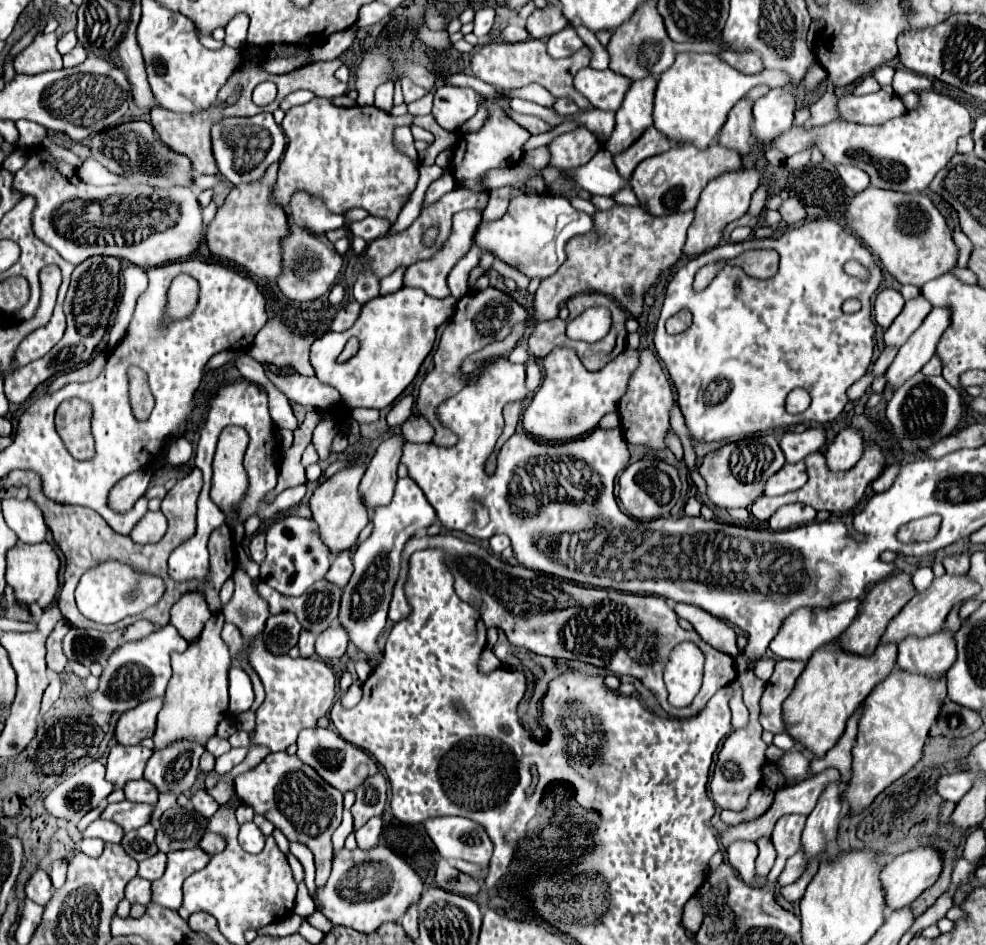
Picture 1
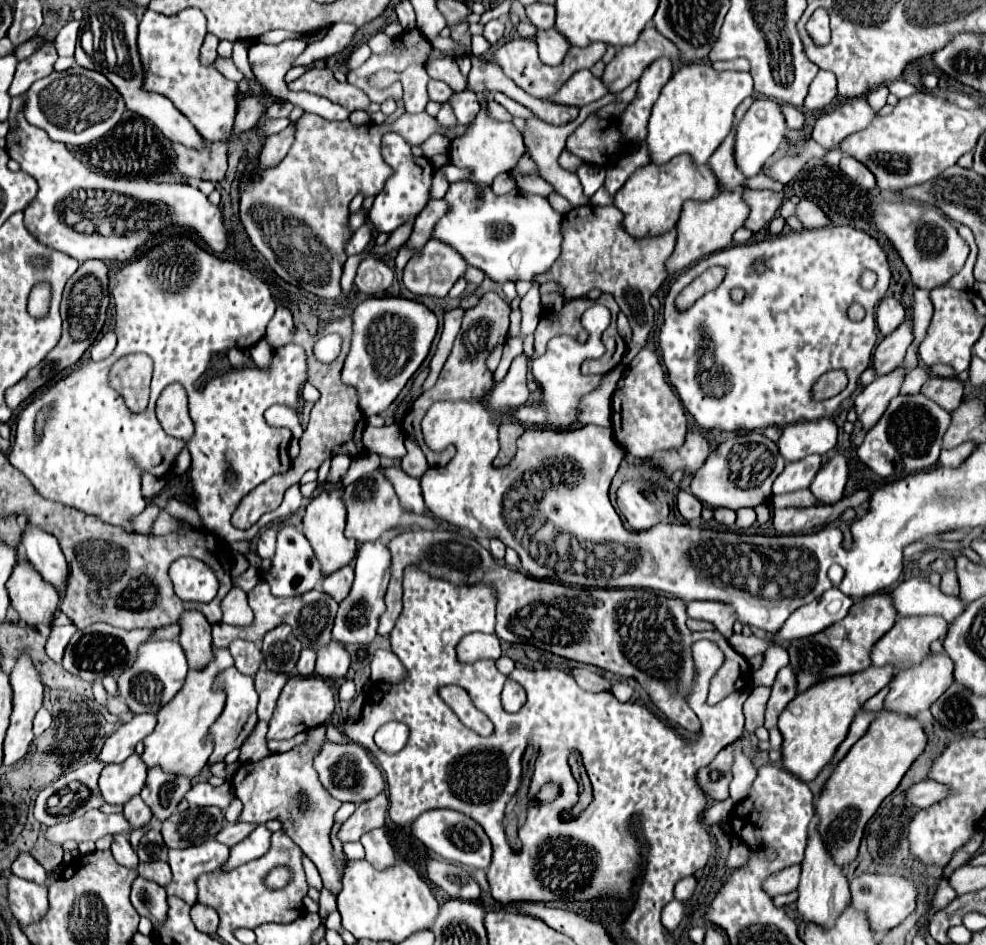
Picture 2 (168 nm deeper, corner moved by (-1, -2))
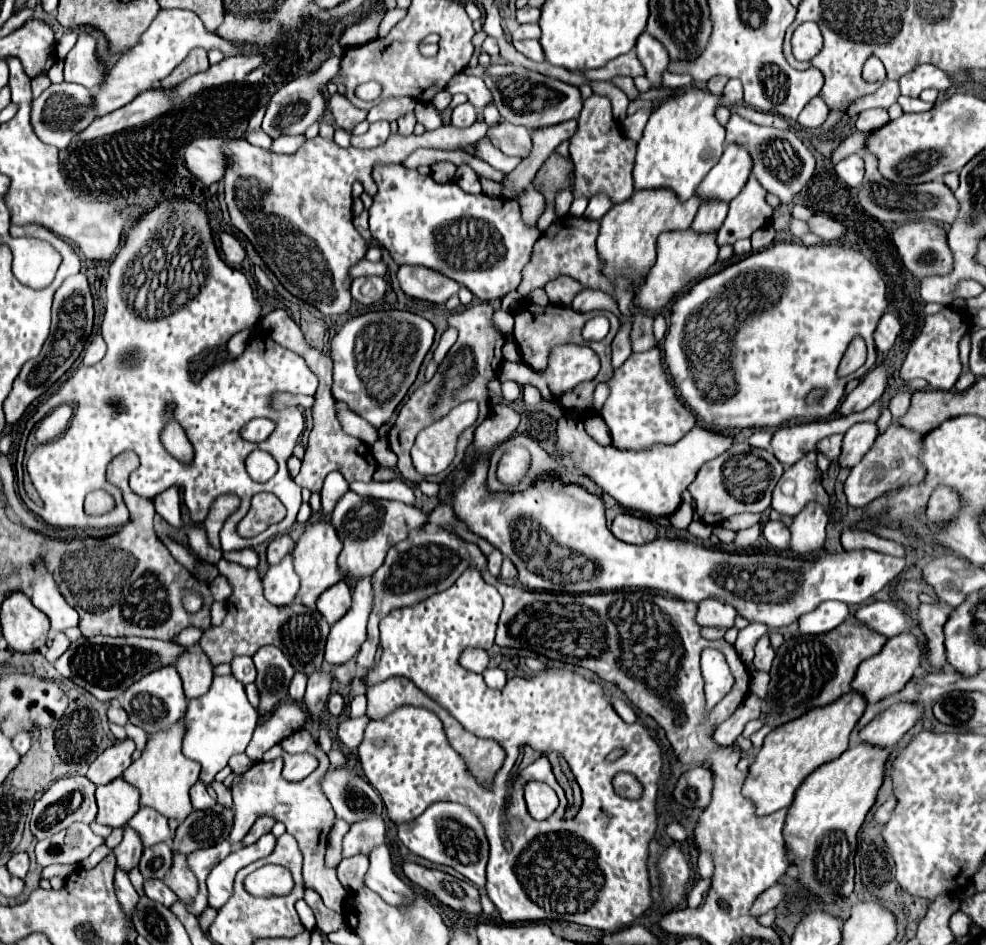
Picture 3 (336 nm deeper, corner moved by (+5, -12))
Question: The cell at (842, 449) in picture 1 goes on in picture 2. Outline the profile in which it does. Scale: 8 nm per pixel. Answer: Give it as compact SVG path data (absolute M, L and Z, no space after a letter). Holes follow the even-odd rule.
M835 456L827 466L823 466L817 472L809 490L815 494L815 500L819 504L835 504L843 498L847 476L849 476L849 464L845 462L843 456Z

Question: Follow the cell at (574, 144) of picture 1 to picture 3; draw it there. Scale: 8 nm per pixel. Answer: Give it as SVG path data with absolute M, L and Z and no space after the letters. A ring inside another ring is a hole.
M593 94L585 100L581 116L579 116L579 126L577 132L571 138L569 154L571 162L575 164L575 184L573 184L573 194L579 196L593 196L597 192L609 194L609 198L617 204L627 200L633 192L633 160L635 160L635 150L637 144L627 140L623 132L613 130L615 128L615 118L611 114L611 100L607 96Z

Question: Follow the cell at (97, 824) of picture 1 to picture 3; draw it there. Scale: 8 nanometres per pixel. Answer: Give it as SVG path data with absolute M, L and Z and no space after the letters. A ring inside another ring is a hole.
M123 868L115 870L115 892L117 892L117 898L119 898L125 914L131 916L131 910L135 908L135 898L139 898L139 894L133 888L133 884L129 880L129 874Z

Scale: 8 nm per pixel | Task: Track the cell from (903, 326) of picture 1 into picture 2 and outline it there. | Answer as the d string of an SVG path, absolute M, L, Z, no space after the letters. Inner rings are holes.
M903 322L893 334L883 338L883 342L875 348L875 354L873 354L875 376L889 374L897 366L901 366L911 342L913 342L913 330L909 322Z

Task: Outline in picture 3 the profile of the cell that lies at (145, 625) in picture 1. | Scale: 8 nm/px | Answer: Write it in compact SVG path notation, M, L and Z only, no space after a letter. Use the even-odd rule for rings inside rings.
M186 628L183 629L179 635L177 635L177 644L181 644L181 646L195 646L195 644L199 644L199 638L201 638L201 630L195 630L195 628Z

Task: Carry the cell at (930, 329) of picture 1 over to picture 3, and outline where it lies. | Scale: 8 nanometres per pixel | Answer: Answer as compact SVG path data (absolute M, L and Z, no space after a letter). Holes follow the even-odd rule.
M857 422L851 426L843 438L843 450L839 456L839 464L851 468L859 458L871 448L871 442L875 442L879 430L875 422Z

